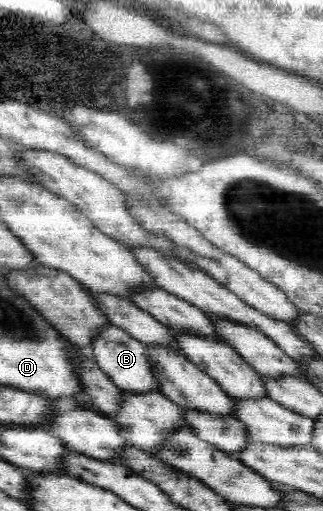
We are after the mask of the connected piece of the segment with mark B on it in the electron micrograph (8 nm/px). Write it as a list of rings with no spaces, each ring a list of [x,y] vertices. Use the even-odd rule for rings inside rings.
[[[113,324],[103,326],[97,340],[91,344],[89,354],[97,361],[99,368],[109,376],[109,379],[121,390],[133,395],[161,393],[156,380],[147,345],[129,333]]]

